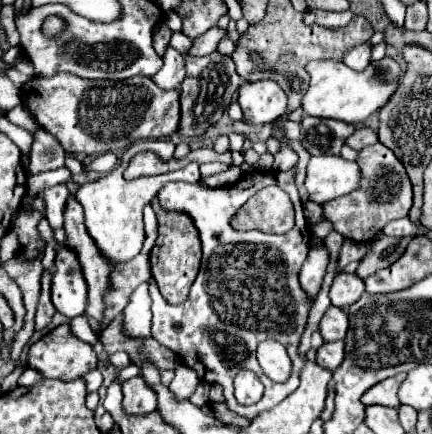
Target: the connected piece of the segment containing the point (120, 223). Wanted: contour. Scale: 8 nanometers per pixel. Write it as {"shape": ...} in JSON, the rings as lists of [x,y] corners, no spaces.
{"shape":[[[136,141],[132,147],[128,147],[118,163],[116,169],[112,169],[108,175],[100,177],[94,183],[84,183],[78,193],[76,199],[78,203],[84,207],[84,219],[86,219],[86,229],[88,235],[94,239],[96,247],[100,249],[100,253],[112,263],[124,263],[130,261],[132,257],[136,257],[142,249],[142,241],[144,241],[144,223],[142,223],[142,209],[156,197],[158,189],[162,187],[162,183],[166,181],[186,181],[186,183],[196,183],[200,179],[200,171],[198,171],[198,163],[188,163],[184,169],[172,171],[168,175],[156,175],[156,177],[138,177],[138,179],[124,179],[122,173],[128,167],[128,161],[132,155],[140,153],[140,151],[154,151],[156,155],[160,155],[164,161],[170,159],[174,155],[174,143],[172,141]]]}

